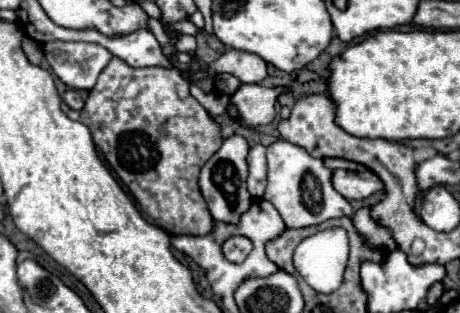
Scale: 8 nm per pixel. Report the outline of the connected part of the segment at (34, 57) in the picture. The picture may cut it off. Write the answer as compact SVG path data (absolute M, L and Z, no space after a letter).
M25 38L25 40L23 40L23 52L25 52L25 56L29 58L29 62L31 62L31 64L35 64L35 66L39 66L39 64L41 64L43 52L41 52L41 48L39 48L33 40L29 40L29 38Z

